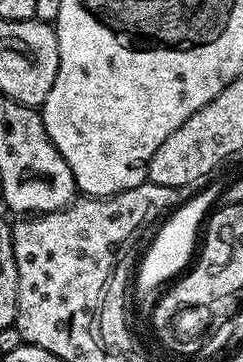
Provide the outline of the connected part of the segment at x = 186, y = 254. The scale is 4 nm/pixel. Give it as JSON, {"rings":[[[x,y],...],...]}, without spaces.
{"rings":[[[214,182],[202,192],[197,191],[191,199],[184,201],[168,216],[167,222],[159,228],[158,234],[143,251],[137,265],[134,276],[134,290],[136,288],[140,295],[150,295],[158,286],[166,281],[169,283],[187,269],[191,258],[195,255],[201,228],[211,209],[221,199],[223,189],[223,183]]]}

